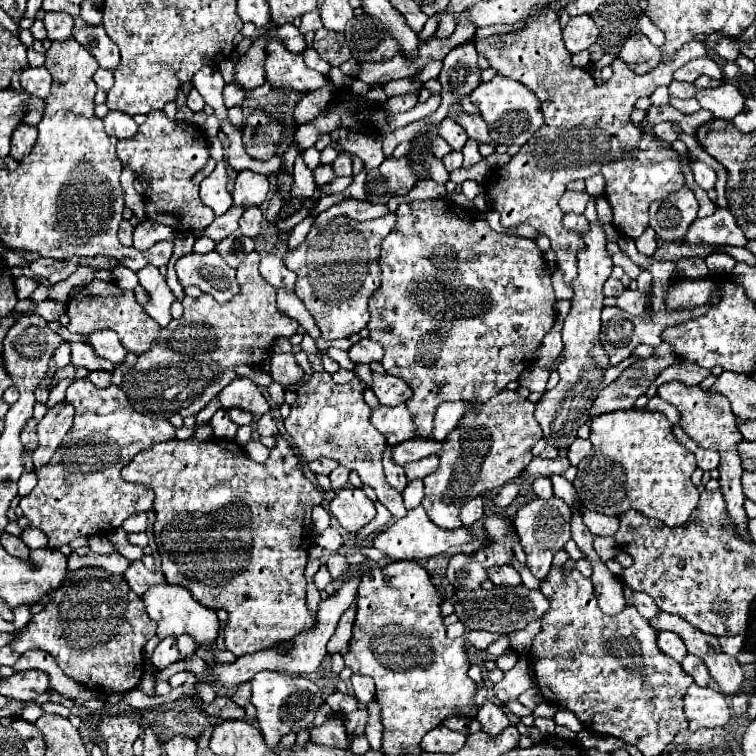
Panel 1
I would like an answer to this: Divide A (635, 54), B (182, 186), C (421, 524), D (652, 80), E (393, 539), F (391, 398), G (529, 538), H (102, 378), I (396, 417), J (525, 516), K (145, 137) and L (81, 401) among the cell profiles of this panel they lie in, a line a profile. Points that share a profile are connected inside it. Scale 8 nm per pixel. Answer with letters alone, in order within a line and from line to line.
A
B K
C E
D
F
G J
H
I
L

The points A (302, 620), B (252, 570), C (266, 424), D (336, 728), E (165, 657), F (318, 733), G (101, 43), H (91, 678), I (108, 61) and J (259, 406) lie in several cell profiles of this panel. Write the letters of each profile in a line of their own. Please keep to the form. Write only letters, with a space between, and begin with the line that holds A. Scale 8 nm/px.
A B
C
D F
E
G I
H
J

